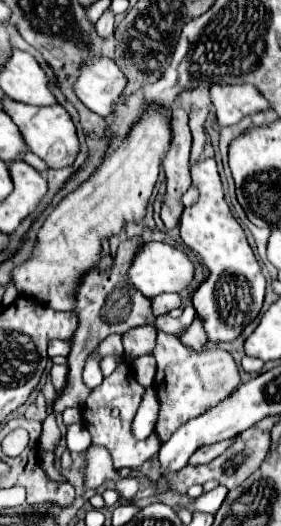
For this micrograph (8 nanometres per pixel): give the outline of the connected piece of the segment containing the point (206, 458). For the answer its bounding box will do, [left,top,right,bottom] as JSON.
[189,439,233,465]

